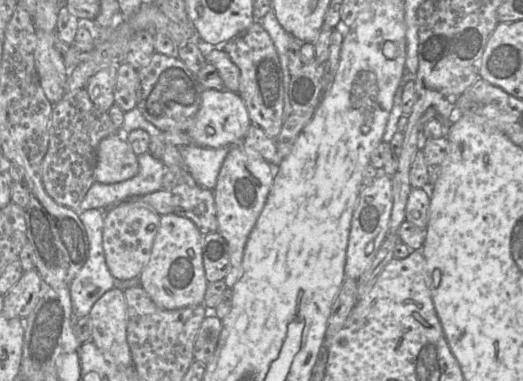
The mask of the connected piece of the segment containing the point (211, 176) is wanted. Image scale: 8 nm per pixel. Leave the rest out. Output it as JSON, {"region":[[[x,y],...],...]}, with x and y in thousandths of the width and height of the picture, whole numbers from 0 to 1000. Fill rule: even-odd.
{"region":[[[371,378],[337,386],[344,394],[352,438],[369,475],[380,488],[405,499],[440,386],[405,388]]]}

